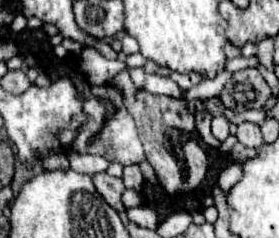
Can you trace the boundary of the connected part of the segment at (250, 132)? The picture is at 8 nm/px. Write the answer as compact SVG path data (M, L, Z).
M244 122L244 124L238 126L236 138L246 148L260 148L262 146L262 132L256 124L250 124L250 122Z

